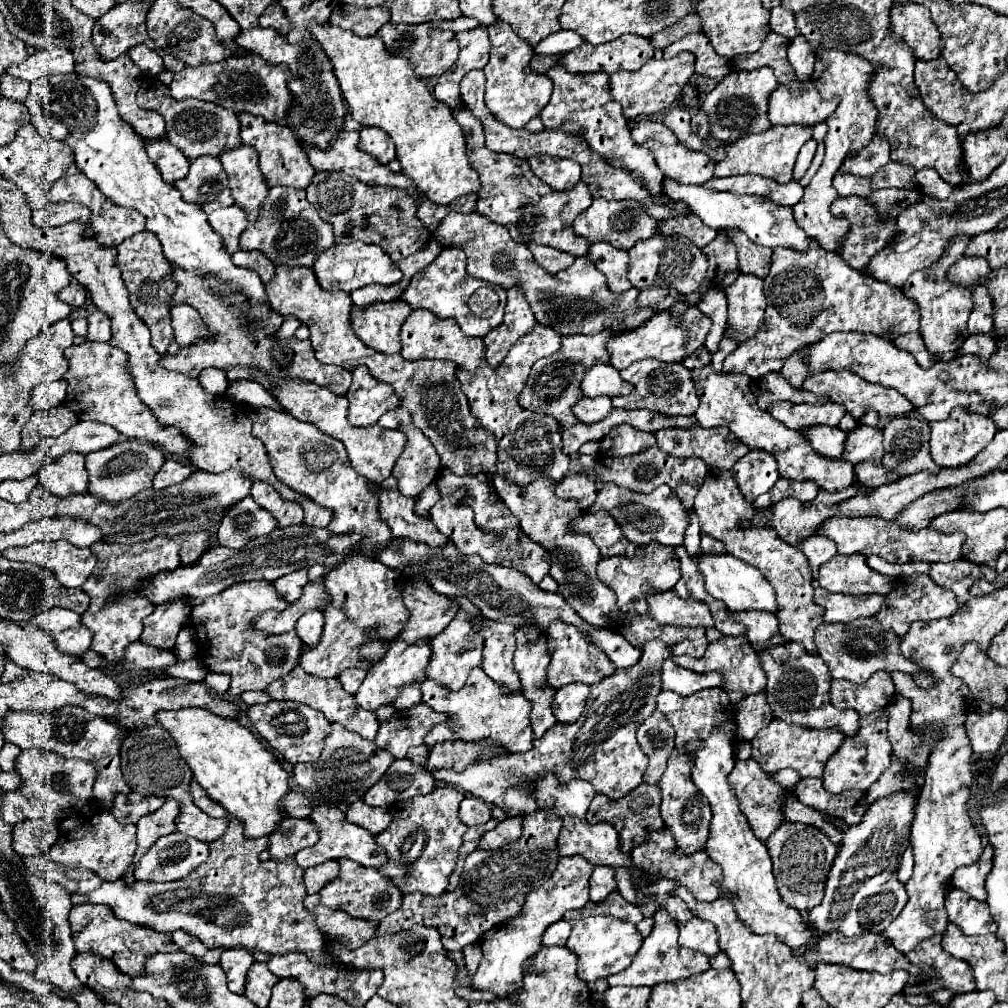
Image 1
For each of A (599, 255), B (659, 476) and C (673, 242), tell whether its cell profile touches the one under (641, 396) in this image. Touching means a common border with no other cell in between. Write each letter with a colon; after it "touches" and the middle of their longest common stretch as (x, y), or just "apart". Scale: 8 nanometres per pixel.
A: apart
B: apart
C: apart

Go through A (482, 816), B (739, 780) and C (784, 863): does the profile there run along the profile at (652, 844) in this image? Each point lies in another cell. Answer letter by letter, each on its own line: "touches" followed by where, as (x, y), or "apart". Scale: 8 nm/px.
A: apart
B: apart
C: apart

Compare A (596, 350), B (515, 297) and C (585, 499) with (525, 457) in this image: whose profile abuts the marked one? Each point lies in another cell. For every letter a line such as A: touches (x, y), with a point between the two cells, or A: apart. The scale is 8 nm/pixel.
A: touches (525, 385)
B: touches (508, 350)
C: touches (563, 477)

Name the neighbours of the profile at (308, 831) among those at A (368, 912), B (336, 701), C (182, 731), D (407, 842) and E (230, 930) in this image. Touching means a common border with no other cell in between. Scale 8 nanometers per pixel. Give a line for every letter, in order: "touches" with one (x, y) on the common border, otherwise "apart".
A: apart
B: apart
C: touches (275, 827)
D: apart
E: touches (281, 860)

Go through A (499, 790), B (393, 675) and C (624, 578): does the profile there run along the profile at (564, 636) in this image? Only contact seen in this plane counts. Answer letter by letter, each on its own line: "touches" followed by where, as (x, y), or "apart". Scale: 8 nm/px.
A: touches (603, 678)
B: apart
C: apart

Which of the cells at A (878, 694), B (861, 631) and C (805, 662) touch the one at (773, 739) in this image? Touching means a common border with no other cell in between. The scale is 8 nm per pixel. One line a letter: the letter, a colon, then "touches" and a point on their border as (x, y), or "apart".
A: apart
B: apart
C: touches (810, 728)

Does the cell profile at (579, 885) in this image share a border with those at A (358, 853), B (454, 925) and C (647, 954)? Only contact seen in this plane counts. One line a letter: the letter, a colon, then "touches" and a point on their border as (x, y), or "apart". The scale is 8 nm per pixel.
A: apart
B: touches (523, 902)
C: apart

